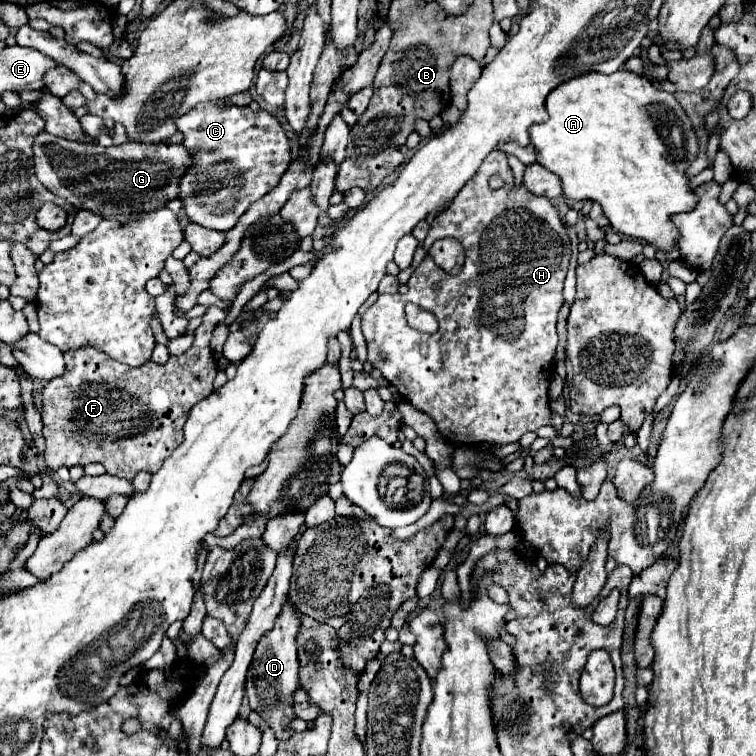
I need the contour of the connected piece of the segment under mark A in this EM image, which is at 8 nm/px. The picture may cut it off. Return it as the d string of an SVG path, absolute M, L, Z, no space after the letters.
M617 70L613 74L587 72L551 90L545 106L549 120L531 126L529 138L535 146L537 162L561 178L563 196L599 202L609 224L619 234L649 240L655 248L669 250L679 238L669 216L693 210L697 202L685 176L685 168L697 156L697 138L675 96L627 70Z

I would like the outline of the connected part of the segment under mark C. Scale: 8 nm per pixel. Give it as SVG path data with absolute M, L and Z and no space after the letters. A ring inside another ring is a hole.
M215 100L179 116L175 124L185 134L183 146L195 160L191 170L181 178L181 198L185 200L193 196L191 222L197 222L211 230L229 230L235 226L239 216L253 202L257 202L263 194L279 184L283 172L291 162L291 146L285 130L281 128L279 120L265 110L253 112L249 106L223 106L223 100Z

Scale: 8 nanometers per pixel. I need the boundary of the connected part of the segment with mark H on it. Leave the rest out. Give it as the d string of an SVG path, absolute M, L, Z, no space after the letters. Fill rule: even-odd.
M493 150L479 168L479 174L459 190L447 210L435 216L423 242L425 250L439 238L455 238L465 248L465 264L457 276L439 268L427 254L409 278L407 294L381 294L377 302L361 316L369 362L395 386L399 396L417 410L429 414L439 432L451 444L509 444L525 432L537 430L549 422L549 380L553 376L553 358L557 348L557 314L563 306L563 282L571 258L571 240L557 208L549 198L537 196L525 186L515 184L507 154ZM491 176L501 176L505 184L499 190L489 186ZM405 302L413 302L433 312L439 330L425 334L413 330L403 314Z

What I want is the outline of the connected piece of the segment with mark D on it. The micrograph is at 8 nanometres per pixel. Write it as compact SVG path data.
M287 600L279 612L279 618L275 618L275 626L259 640L245 682L245 692L251 708L257 710L267 720L269 728L275 730L275 736L279 740L289 738L293 734L289 722L295 718L291 704L293 704L293 692L299 688L299 660L297 660L299 628L301 628L301 616L295 604Z

